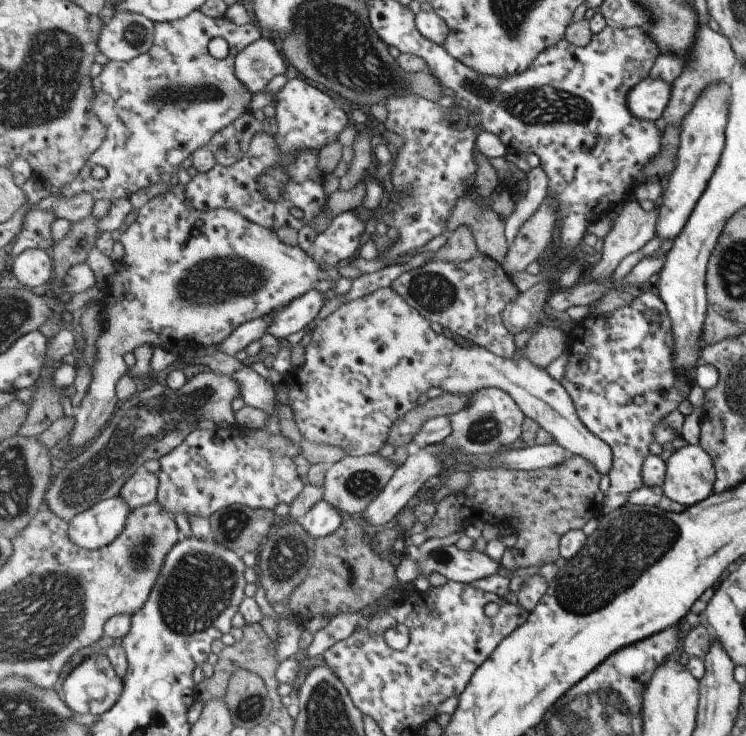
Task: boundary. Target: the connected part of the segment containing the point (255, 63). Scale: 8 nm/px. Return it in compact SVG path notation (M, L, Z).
M261 37L247 46L235 59L239 80L253 92L267 91L272 78L287 72L286 56L273 39Z

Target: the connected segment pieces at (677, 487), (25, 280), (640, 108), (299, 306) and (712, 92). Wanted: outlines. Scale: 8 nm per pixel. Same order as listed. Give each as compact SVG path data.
M699 445L677 449L665 460L664 467L661 488L669 500L687 508L711 494L714 468Z
M41 248L24 250L16 256L10 267L25 287L45 286L49 280L55 278L54 259L50 252Z
M649 77L633 87L627 102L631 112L637 118L655 122L659 120L659 116L662 116L663 109L669 100L669 92L671 92L670 84L659 78Z
M313 288L302 297L296 298L275 316L273 324L269 326L269 333L277 339L299 338L302 331L319 316L319 310L330 296L330 293L322 293Z
M718 81L713 85L707 85L695 98L691 110L683 116L683 120L679 124L679 145L675 167L667 177L665 192L663 192L663 198L659 204L659 222L657 222L656 234L659 236L659 240L673 240L681 232L687 217L691 214L705 188L707 178L713 174L715 164L719 162L719 156L725 146L724 128L729 97L730 86L728 83Z

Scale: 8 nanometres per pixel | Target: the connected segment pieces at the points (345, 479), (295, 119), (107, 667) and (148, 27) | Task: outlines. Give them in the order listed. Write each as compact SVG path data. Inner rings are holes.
M374 454L369 456L347 455L330 465L324 484L324 500L346 516L361 516L369 508L371 502L390 484L391 478L394 477L399 467L389 457L383 458Z
M291 78L275 97L276 136L283 156L295 156L299 150L323 150L351 125L347 112L329 94L311 86L303 78Z
M93 653L68 674L62 682L61 694L67 706L76 713L101 716L118 704L125 688L124 678L119 678L115 674L115 668L111 666L109 658L105 654Z
M119 12L103 25L99 50L109 61L130 61L147 54L155 40L155 23L146 16Z

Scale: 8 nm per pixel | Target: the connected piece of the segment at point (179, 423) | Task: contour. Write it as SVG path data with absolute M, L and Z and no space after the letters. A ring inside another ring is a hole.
M211 369L191 377L181 390L173 390L167 383L158 380L151 388L138 391L134 397L116 409L108 425L85 447L83 453L75 454L72 460L67 461L65 468L55 475L46 492L47 508L63 520L71 522L78 514L91 510L95 504L123 494L123 487L135 476L136 471L142 468L143 462L151 462L153 458L160 461L163 456L171 454L197 428L199 420L212 420L222 429L235 428L237 423L231 411L231 402L241 397L241 384L237 384L235 378L231 378L231 375L225 376L221 372L213 372Z

